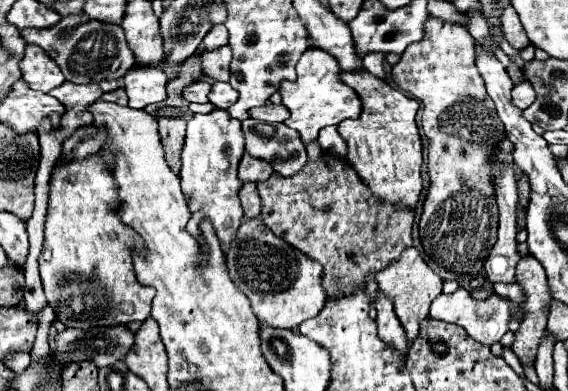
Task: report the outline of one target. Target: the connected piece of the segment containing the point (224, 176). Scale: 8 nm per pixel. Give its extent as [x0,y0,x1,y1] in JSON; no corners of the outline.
[182,108,246,268]

